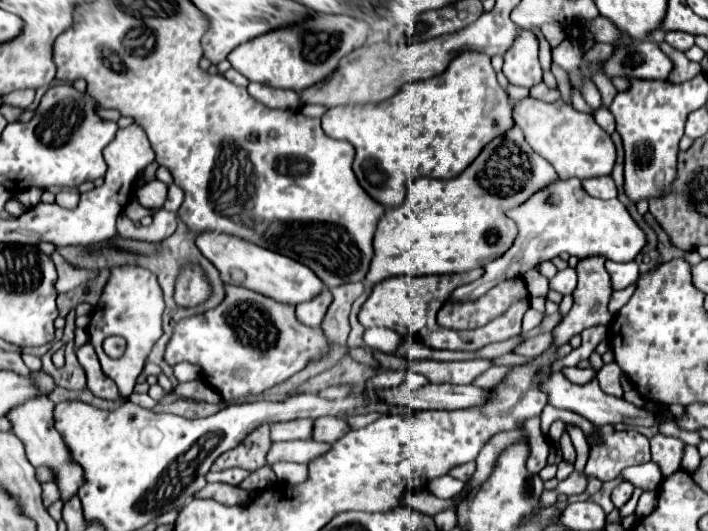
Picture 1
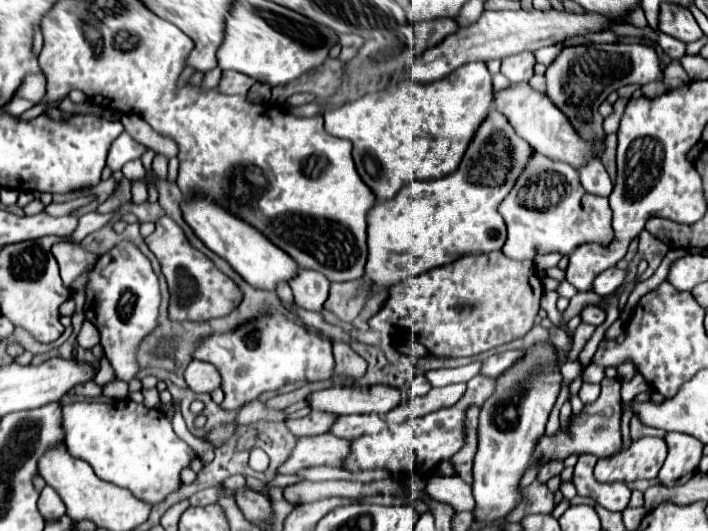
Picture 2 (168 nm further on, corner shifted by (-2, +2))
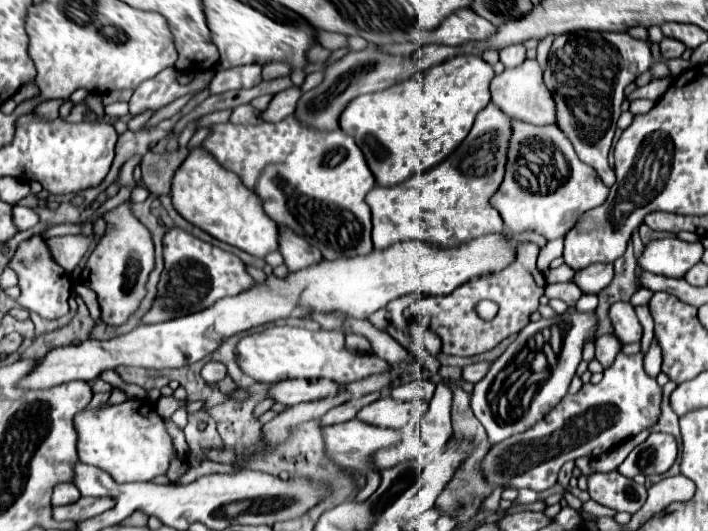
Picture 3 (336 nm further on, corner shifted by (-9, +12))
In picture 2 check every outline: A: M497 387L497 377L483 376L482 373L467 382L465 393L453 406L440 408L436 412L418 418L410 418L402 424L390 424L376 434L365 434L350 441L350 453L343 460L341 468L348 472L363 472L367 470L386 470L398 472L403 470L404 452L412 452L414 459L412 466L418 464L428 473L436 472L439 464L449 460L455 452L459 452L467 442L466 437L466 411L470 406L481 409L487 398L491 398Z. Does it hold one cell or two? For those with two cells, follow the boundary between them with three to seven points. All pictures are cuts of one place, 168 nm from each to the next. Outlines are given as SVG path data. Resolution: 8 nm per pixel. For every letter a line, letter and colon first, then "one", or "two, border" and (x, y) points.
A: one

